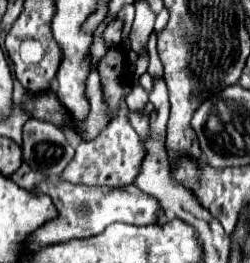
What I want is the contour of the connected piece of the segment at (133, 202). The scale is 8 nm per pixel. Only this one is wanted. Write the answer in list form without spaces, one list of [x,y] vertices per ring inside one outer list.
[[[43,181],[41,185],[43,193],[49,193],[53,199],[53,205],[59,211],[59,217],[53,221],[47,221],[43,227],[39,227],[27,241],[31,245],[51,245],[51,243],[65,243],[69,239],[81,239],[81,237],[93,237],[99,235],[107,225],[111,223],[131,223],[131,225],[149,225],[157,221],[159,203],[151,195],[145,195],[135,185],[129,187],[87,187],[87,185],[73,185],[67,181]]]

